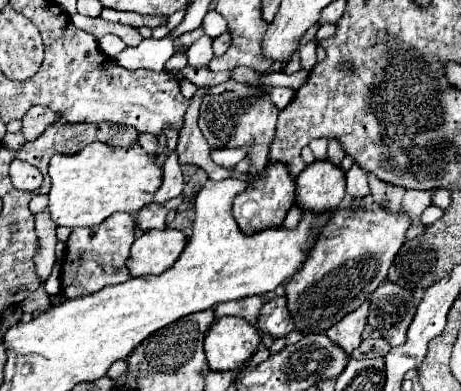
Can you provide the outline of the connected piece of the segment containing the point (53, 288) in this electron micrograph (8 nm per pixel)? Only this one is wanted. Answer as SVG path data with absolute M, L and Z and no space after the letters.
M55 264L55 268L53 268L53 272L51 272L51 276L49 276L49 280L45 282L45 290L47 290L47 294L49 296L57 296L59 294L59 288L61 288L61 280L59 280L59 264Z

